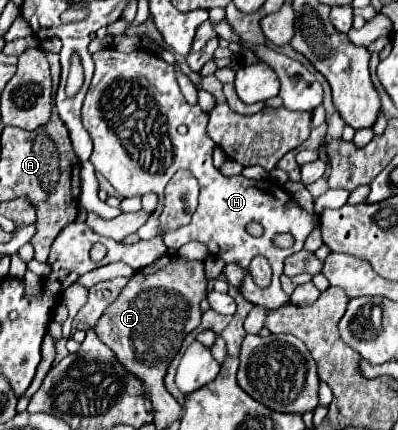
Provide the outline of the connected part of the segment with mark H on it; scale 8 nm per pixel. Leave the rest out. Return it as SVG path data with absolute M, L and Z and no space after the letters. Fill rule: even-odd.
M110 46L98 50L92 58L96 62L96 72L84 98L82 122L94 140L90 162L94 164L96 172L100 172L120 196L132 198L154 192L160 206L160 196L168 180L178 170L190 170L200 182L200 204L188 226L164 234L168 248L180 248L196 240L208 246L210 254L222 258L224 262L236 262L244 270L248 270L254 256L266 256L272 266L272 280L268 288L258 288L252 274L246 274L240 292L246 300L264 308L280 308L287 304L290 297L284 293L280 282L284 260L302 250L308 234L314 228L312 216L270 178L248 180L242 174L232 178L220 174L220 170L212 164L214 144L206 134L208 114L202 112L200 106L192 106L184 100L176 82L174 64L164 62L156 54L146 54L142 48L124 54ZM180 124L188 126L184 136L176 130ZM250 222L262 224L264 234L260 238L246 232ZM280 232L290 232L294 236L292 248L274 248L272 236Z

